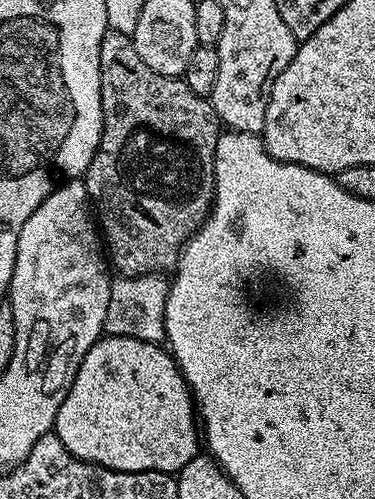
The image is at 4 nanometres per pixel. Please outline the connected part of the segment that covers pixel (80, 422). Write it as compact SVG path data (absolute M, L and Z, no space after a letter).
M101 335L100 339L86 350L86 358L78 366L78 374L74 374L74 382L68 387L66 398L56 415L55 436L60 439L62 446L74 454L74 458L85 460L91 464L97 464L110 470L119 472L167 472L169 474L178 474L186 462L190 462L195 456L201 455L202 436L198 431L198 413L195 403L192 399L192 391L188 389L188 383L184 381L184 376L176 364L176 359L167 347L159 343L151 344L150 341L140 341L138 338Z

